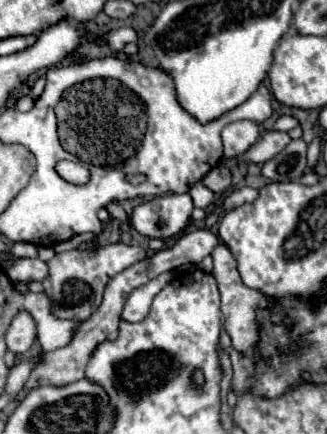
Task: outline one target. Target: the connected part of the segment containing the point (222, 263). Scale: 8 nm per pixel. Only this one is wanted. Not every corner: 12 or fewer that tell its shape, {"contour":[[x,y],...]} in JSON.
{"contour":[[224,244],[212,250],[224,328],[238,352],[258,340],[260,290],[242,284]]}

